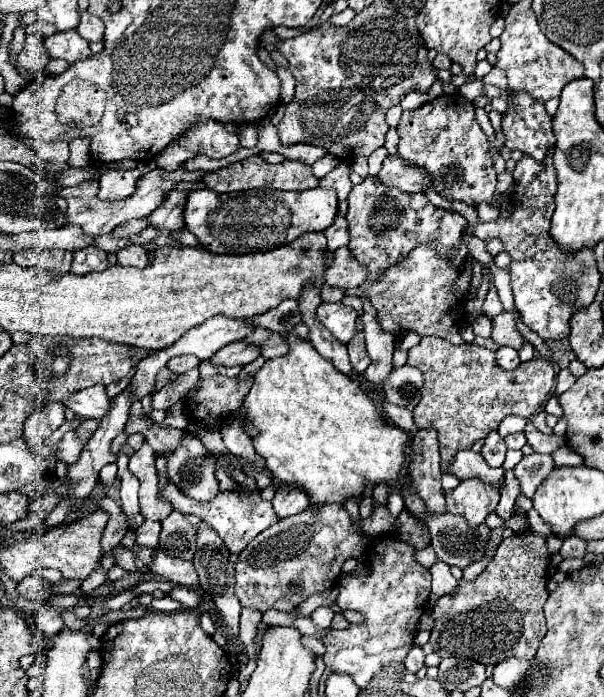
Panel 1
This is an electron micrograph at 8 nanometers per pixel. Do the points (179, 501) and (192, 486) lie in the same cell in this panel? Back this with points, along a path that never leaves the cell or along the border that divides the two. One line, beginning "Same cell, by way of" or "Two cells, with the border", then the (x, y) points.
Two cells, with the border (169, 479), (173, 481), (173, 484), (177, 485), (177, 488), (183, 494), (198, 501), (211, 501), (219, 492)

